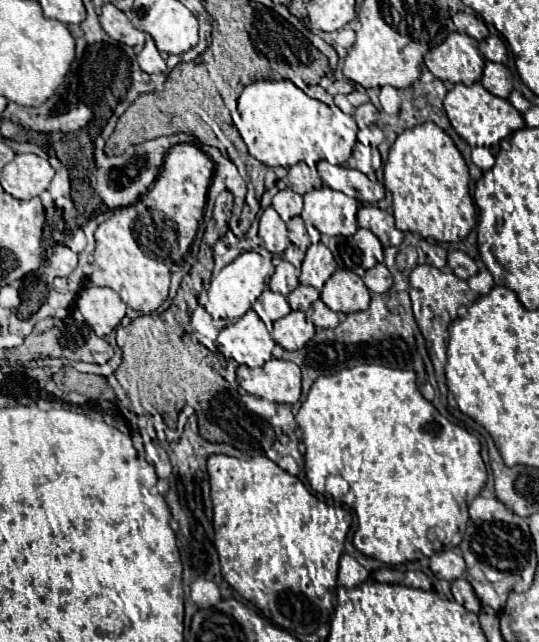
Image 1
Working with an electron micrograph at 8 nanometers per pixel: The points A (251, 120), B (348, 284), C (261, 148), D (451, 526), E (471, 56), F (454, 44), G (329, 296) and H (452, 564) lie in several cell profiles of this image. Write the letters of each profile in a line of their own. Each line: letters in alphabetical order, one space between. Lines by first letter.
A C
B G
D
E F
H

